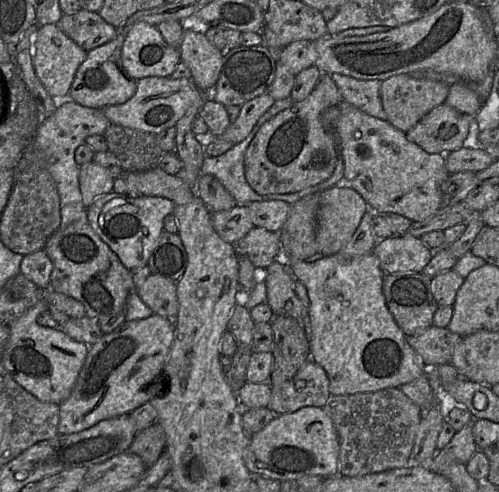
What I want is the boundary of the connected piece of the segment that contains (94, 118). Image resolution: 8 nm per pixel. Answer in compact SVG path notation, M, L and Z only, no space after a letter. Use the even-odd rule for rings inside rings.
M70 97L60 102L60 106L52 115L42 118L33 144L37 149L36 157L44 162L56 185L61 206L83 204L79 185L80 169L75 161L75 151L80 145L85 144L88 137L103 136L110 124L100 109L82 106L73 102Z

